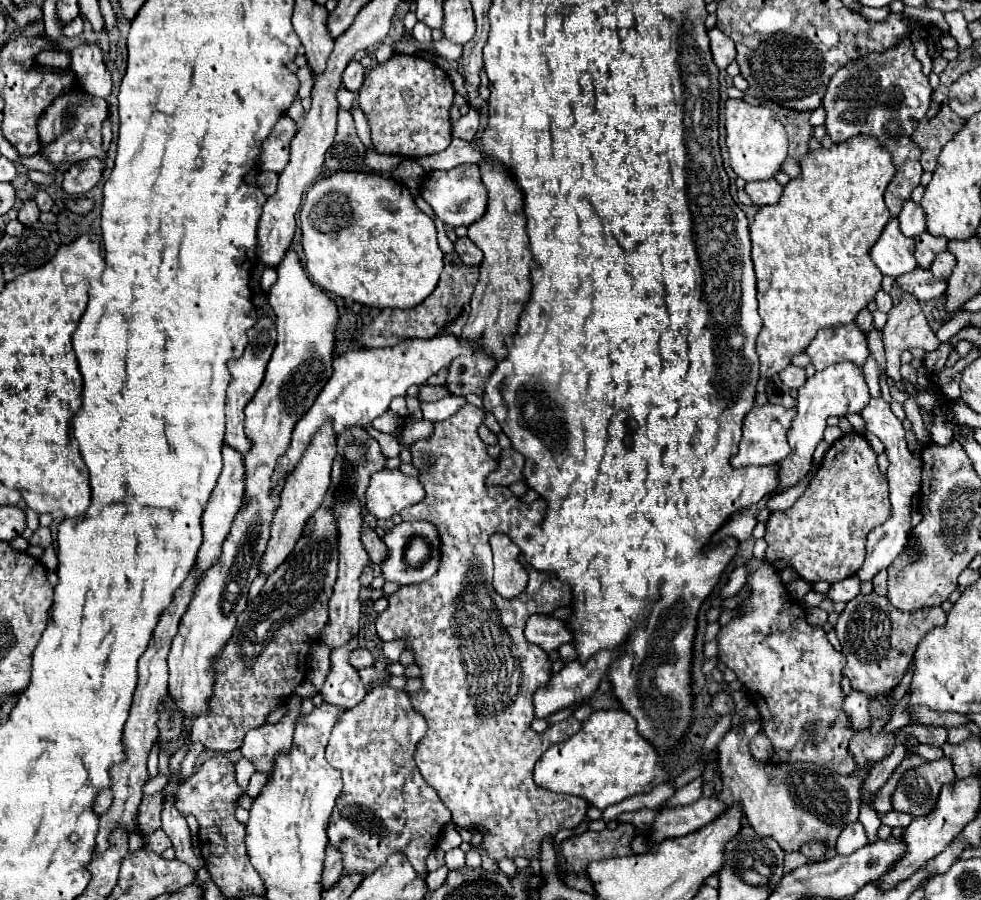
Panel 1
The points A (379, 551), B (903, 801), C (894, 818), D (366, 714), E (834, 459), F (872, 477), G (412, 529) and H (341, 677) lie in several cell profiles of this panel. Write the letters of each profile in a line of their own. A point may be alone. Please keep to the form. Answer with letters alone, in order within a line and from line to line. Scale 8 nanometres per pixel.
A
B
C
D
E F
G
H

